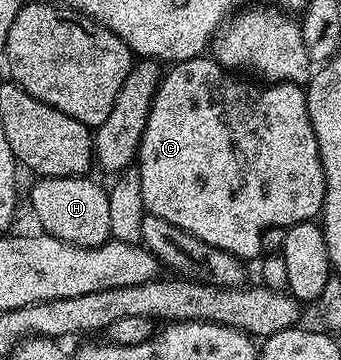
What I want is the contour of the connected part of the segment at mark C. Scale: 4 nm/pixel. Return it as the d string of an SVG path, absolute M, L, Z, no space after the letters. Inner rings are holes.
M210 56L194 57L188 61L177 61L170 66L171 69L162 74L159 90L151 104L151 114L145 127L143 142L139 148L137 164L141 175L141 195L143 208L152 217L169 219L177 227L181 227L189 235L201 239L207 245L217 247L226 253L240 259L247 257L258 258L263 253L261 235L264 229L282 225L290 227L299 225L303 221L310 221L323 212L325 199L325 171L321 167L317 135L313 131L313 123L309 119L307 95L303 85L293 85L290 81L278 83L252 83L239 75L232 75L223 66L217 64Z

